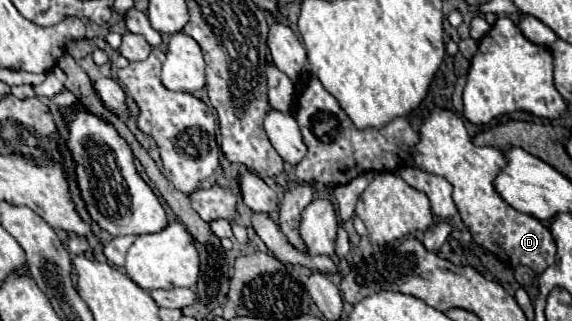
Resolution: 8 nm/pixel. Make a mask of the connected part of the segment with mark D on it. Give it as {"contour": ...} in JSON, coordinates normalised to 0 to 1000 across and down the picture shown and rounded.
{"contour":[[[757,336],[733,399],[733,442],[715,467],[726,511],[753,542],[774,548],[792,579],[792,629],[806,667],[806,685],[820,710],[827,748],[862,785],[890,829],[918,822],[932,847],[946,854],[970,816],[970,748],[960,710],[939,679],[897,654],[876,623],[862,586],[862,555],[883,517],[883,486],[869,461],[830,455],[809,374],[774,336]]]}

